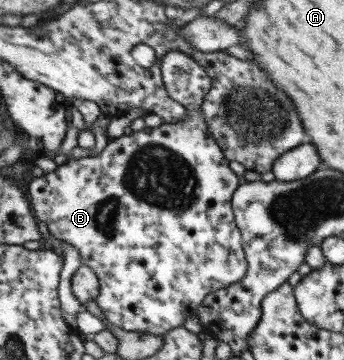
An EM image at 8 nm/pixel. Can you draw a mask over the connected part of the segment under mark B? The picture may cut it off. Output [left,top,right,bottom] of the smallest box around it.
[26,50,249,336]

